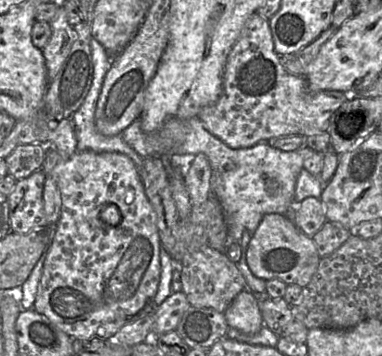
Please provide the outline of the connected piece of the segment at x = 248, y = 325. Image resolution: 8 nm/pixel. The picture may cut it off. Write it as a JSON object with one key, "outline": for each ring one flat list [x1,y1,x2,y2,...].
{"outline":[[244,289,224,312,229,327,245,334,256,334,264,325,260,304,256,296]]}

